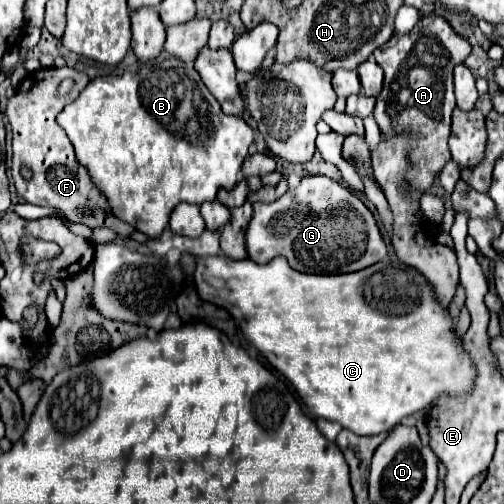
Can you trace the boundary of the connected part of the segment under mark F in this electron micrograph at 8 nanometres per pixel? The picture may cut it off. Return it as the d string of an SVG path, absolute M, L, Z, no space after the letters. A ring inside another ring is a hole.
M67 66L41 68L37 72L31 72L19 84L17 94L9 98L7 110L5 110L5 116L13 130L13 172L11 172L13 182L15 182L17 194L23 196L29 204L59 208L59 210L63 210L63 214L69 222L81 222L89 228L107 226L117 236L129 238L135 232L135 228L127 222L121 222L119 218L117 218L117 228L115 228L115 214L111 212L107 198L97 188L97 184L91 180L89 170L77 162L67 134L63 134L63 128L55 122L57 114L67 104L71 104L87 84L89 84L89 76L85 72L79 72L79 70L67 68ZM63 78L73 78L75 88L69 96L59 98L55 92ZM23 166L31 168L31 172L33 172L31 180L25 180L21 176Z

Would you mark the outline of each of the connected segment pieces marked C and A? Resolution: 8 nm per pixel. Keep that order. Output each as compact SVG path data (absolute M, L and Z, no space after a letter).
M217 256L197 262L195 288L203 300L231 312L253 346L273 368L293 382L313 418L339 422L353 434L371 436L391 432L403 416L433 406L441 396L461 398L463 394L471 394L475 386L475 362L455 332L455 320L441 306L439 296L423 274L403 262L397 262L397 270L395 260L387 258L367 270L315 276L293 270L285 256L277 256L269 264Z
M437 14L421 18L411 32L397 34L385 46L375 50L375 60L383 68L385 80L373 116L385 136L397 128L417 134L417 140L409 150L413 170L409 170L407 178L419 190L427 190L433 178L451 160L447 140L451 132L451 112L455 108L453 70L465 62L469 52L471 44Z

